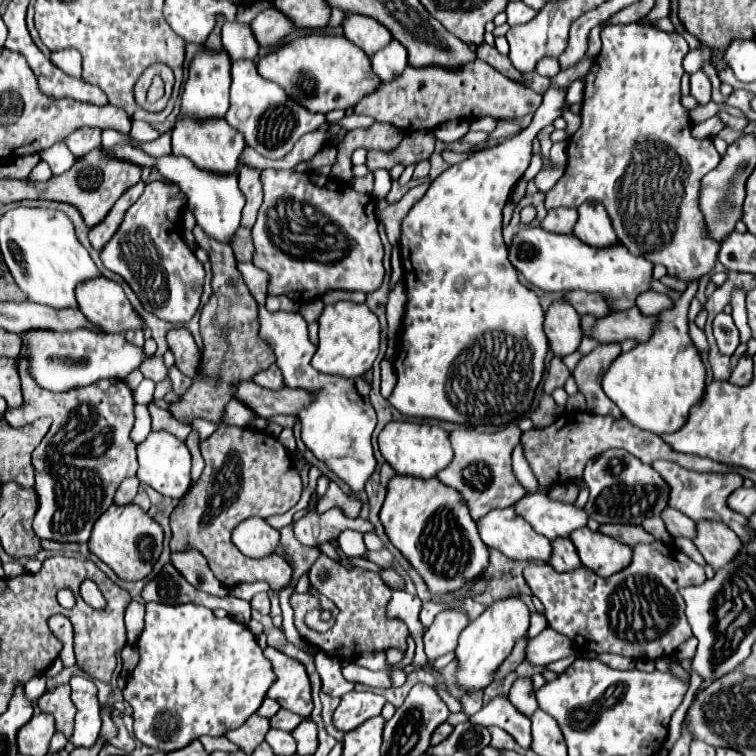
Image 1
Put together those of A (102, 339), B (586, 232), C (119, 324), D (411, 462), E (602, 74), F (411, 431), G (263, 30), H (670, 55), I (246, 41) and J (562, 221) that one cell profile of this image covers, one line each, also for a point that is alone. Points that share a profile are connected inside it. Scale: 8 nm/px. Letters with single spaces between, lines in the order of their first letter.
A
B
C
D F
E H
G
I
J

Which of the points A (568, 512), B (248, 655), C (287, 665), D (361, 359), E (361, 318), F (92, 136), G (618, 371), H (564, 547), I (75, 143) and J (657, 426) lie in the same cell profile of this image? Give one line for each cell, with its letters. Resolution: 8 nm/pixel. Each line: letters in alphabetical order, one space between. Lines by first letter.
A
B
C
D E
F I
G J
H

